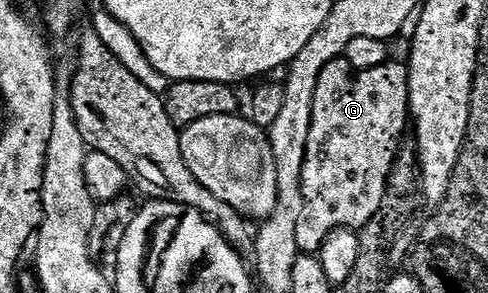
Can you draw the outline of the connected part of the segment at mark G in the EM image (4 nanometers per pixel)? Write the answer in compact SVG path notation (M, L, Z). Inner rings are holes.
M338 59L323 67L319 87L315 87L315 107L311 115L311 135L307 135L307 151L303 163L303 211L295 227L298 250L305 255L320 254L321 245L336 229L361 230L379 211L387 191L389 176L399 150L401 136L407 133L409 116L409 67L396 59L374 69L353 69Z

